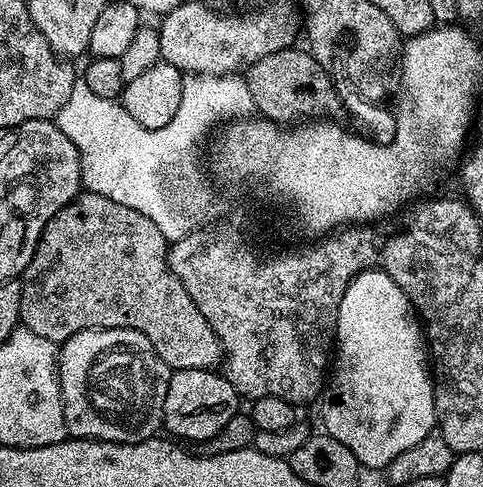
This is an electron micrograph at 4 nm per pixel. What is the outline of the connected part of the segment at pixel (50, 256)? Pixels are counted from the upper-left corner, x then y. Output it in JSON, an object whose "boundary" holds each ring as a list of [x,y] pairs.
{"boundary":[[[84,190],[69,205],[65,205],[65,209],[57,212],[49,221],[49,225],[45,225],[37,249],[33,253],[29,265],[22,273],[19,283],[21,289],[19,317],[22,326],[29,328],[33,333],[37,333],[37,337],[45,337],[56,345],[61,345],[69,337],[73,337],[73,333],[92,331],[94,327],[124,327],[127,331],[136,331],[145,336],[149,345],[153,345],[157,357],[161,357],[161,361],[171,371],[180,371],[181,369],[205,369],[209,371],[218,368],[224,358],[223,346],[219,344],[219,339],[213,333],[209,321],[205,321],[201,309],[197,309],[193,297],[189,297],[189,293],[185,293],[185,285],[181,285],[181,281],[177,281],[177,277],[169,269],[167,264],[168,246],[167,239],[161,233],[161,229],[157,229],[155,222],[149,217],[145,217],[145,213],[137,213],[137,209],[129,209],[129,205],[109,201],[109,197],[101,197],[101,193]]]}

